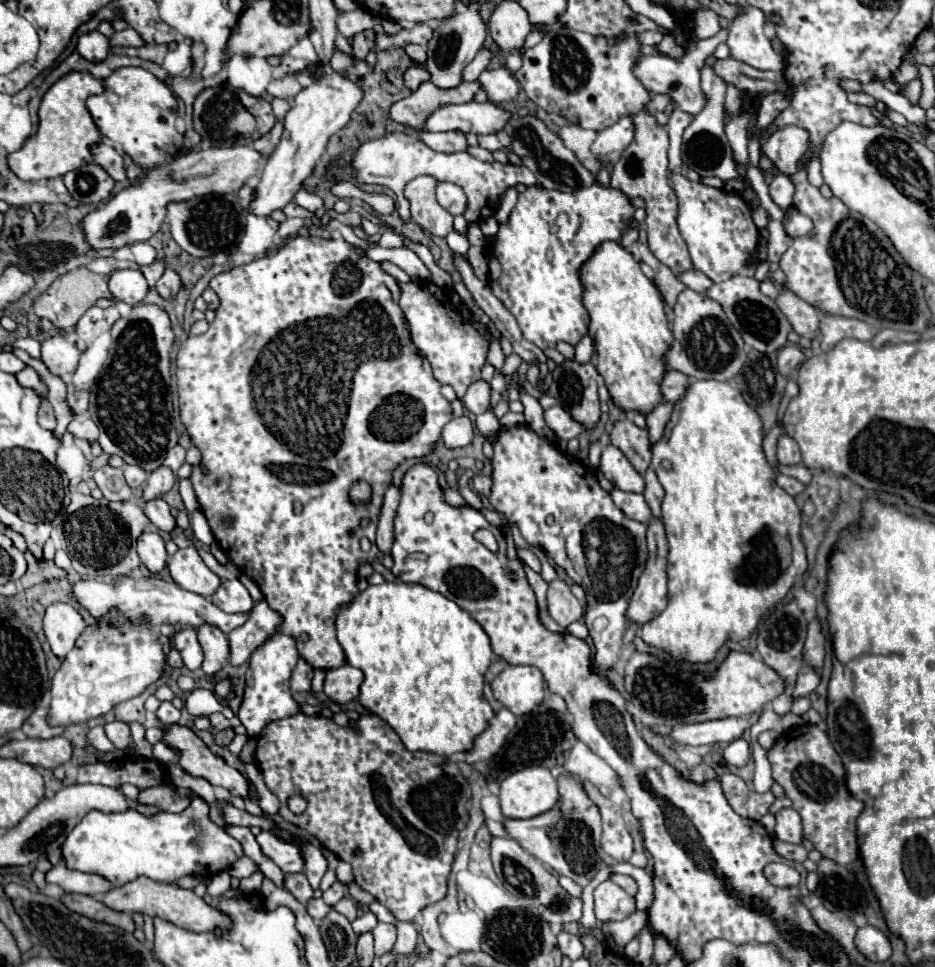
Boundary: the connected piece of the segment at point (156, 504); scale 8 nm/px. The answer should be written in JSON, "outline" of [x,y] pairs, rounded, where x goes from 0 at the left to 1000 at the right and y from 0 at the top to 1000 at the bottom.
{"outline":[[[174,517],[157,519],[153,523],[153,529],[170,548],[174,548],[174,550],[185,550],[187,548],[187,536],[183,534],[179,519],[174,519]]]}

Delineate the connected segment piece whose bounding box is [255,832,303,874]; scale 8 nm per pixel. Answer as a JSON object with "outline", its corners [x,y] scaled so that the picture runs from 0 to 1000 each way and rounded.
{"outline":[[[277,860],[273,865],[279,881],[290,887],[303,902],[324,902],[322,879],[316,873],[303,871],[301,867],[292,865],[290,860]]]}

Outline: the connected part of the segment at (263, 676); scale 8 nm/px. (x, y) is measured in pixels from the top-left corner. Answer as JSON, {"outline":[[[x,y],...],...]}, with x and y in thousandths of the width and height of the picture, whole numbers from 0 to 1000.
{"outline":[[[294,656],[290,658],[281,668],[277,668],[268,683],[266,683],[266,693],[264,693],[264,707],[262,707],[262,718],[260,718],[260,726],[256,730],[256,745],[264,755],[264,761],[273,763],[279,753],[283,753],[283,749],[292,747],[292,745],[303,745],[309,740],[316,740],[322,736],[322,730],[313,724],[311,714],[309,714],[309,701],[311,695],[316,691],[320,683],[318,670],[313,666],[313,660],[305,658],[305,656]]]}

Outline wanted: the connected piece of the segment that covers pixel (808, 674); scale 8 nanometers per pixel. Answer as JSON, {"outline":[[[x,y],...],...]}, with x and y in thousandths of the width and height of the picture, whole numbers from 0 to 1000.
{"outline":[[[859,689],[852,701],[852,709],[848,714],[848,722],[865,720],[876,709],[876,695],[870,689]]]}

